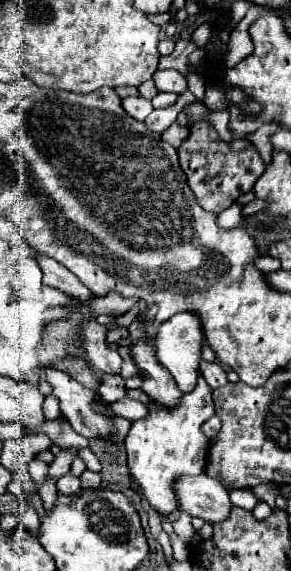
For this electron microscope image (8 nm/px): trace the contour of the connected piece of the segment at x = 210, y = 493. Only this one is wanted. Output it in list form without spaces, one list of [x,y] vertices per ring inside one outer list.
[[[205,472],[177,480],[175,494],[183,512],[203,518],[209,524],[227,520],[227,514],[231,514],[233,508],[229,490],[219,480],[209,478]]]

